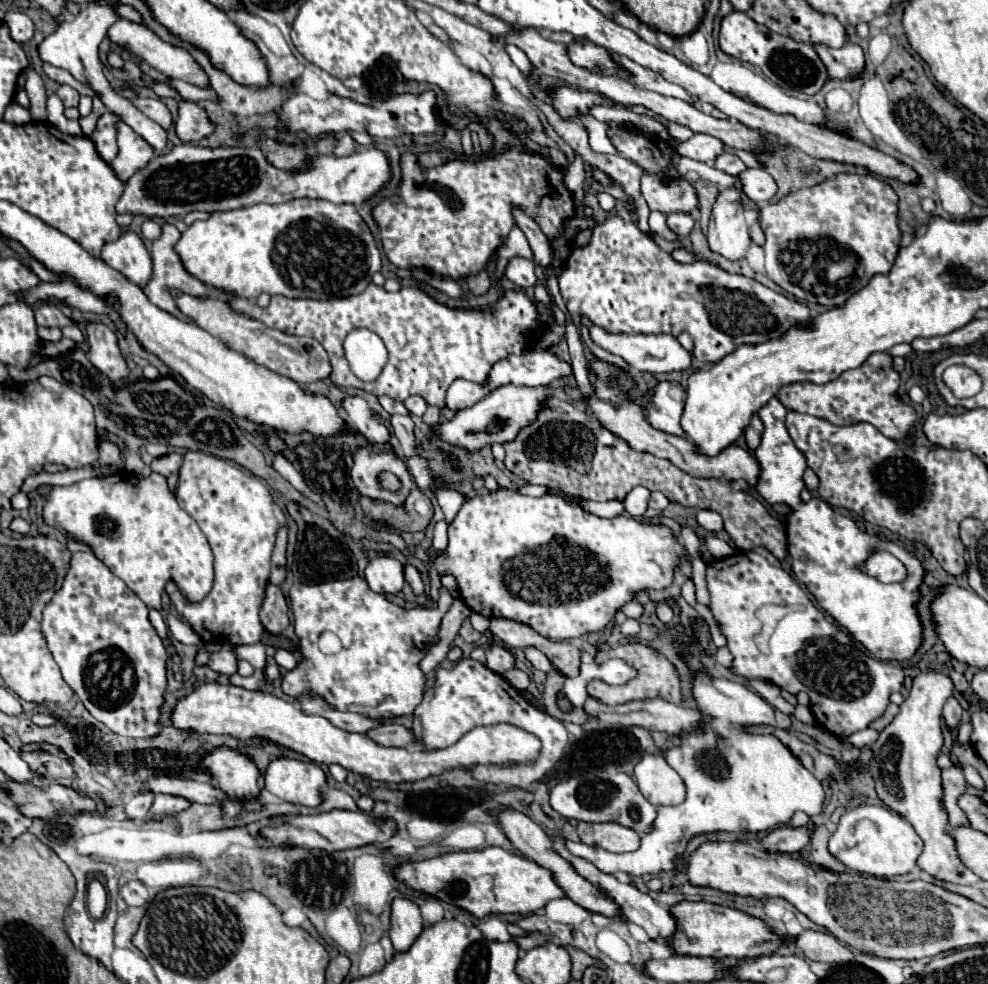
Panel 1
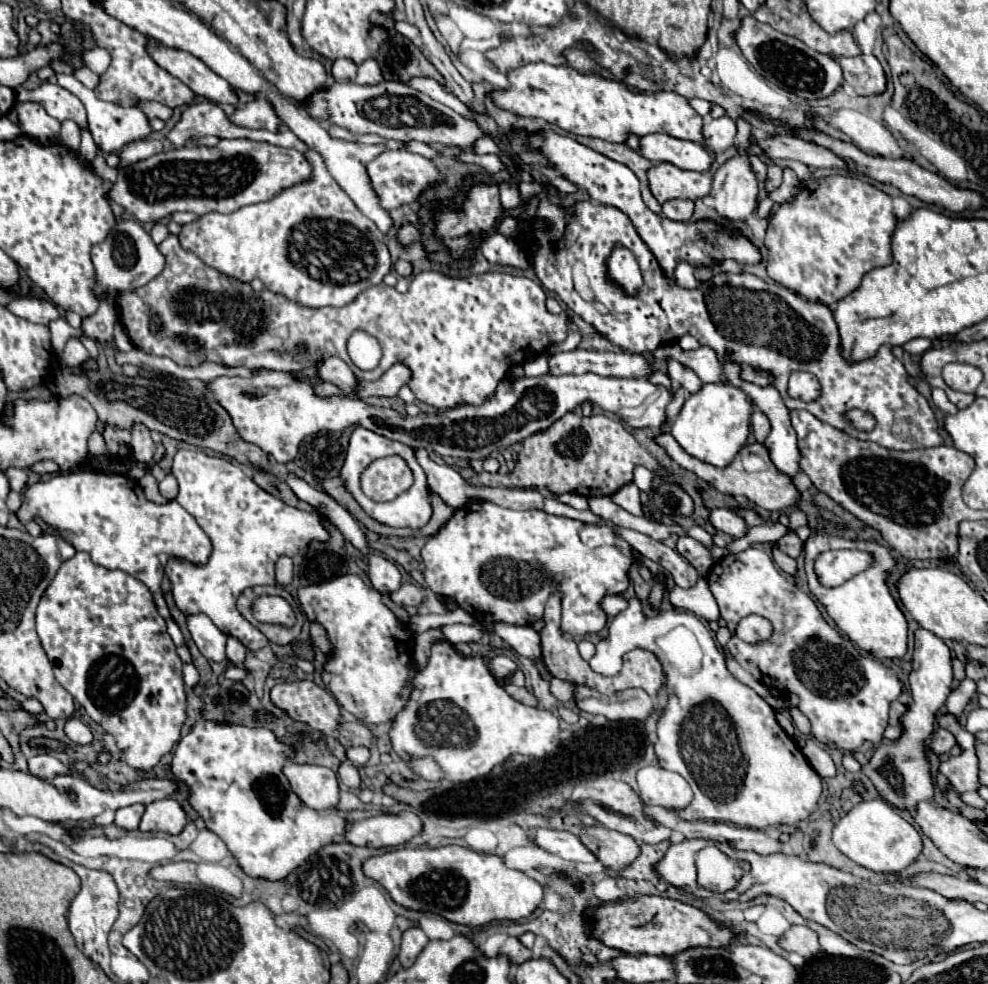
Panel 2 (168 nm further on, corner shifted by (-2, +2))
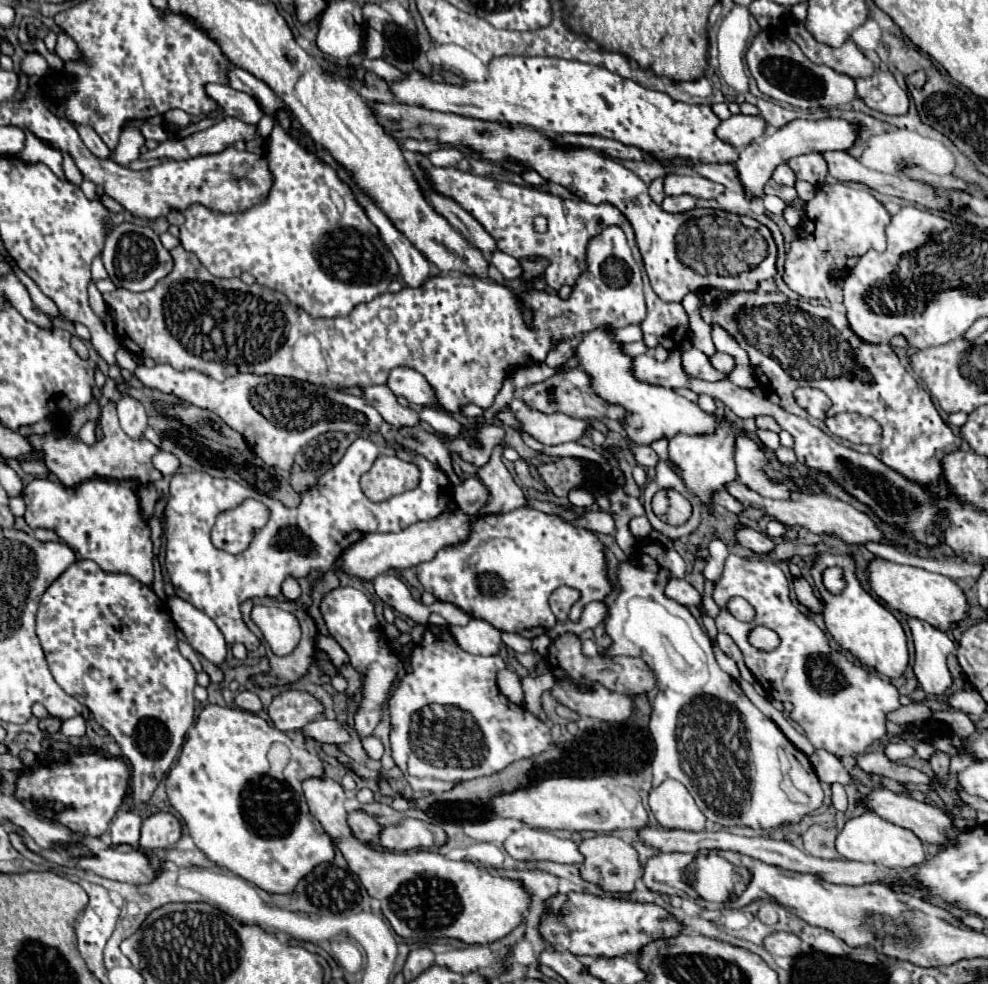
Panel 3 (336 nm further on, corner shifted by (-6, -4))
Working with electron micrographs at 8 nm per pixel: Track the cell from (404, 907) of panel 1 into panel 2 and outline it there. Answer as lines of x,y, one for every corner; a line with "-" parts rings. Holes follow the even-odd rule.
409,928
403,934
403,942
401,942
401,950
399,950
399,962
403,968
413,966
415,958
421,954
421,950
427,946
429,938
425,936
425,932
421,928

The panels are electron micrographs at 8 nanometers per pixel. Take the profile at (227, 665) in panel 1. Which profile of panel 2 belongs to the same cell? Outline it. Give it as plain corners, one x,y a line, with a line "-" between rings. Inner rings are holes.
189,614
187,628
191,632
193,642
201,650
201,654
213,662
225,660
225,642
227,636
207,618
205,614

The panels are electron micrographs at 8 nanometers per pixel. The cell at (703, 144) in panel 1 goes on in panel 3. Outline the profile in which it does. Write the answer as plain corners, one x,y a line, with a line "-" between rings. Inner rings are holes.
737,114
737,116
731,116
731,118
723,120
717,126
715,134
723,142
727,142
727,144
735,146
737,150
741,150
747,144
751,144
751,140
763,136
765,128
767,128
767,124
765,124
765,120
761,116
743,116
743,114

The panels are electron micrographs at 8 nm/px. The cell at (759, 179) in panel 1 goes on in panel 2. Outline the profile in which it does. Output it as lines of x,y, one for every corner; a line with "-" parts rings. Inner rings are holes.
769,164
769,172
767,172
767,190
775,190
779,184
781,184
781,178
783,178
783,168
777,166
777,164

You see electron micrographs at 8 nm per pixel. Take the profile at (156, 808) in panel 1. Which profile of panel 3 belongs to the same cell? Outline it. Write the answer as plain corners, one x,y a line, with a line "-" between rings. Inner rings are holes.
155,812
141,826
141,848
161,850
181,838
181,822
171,812

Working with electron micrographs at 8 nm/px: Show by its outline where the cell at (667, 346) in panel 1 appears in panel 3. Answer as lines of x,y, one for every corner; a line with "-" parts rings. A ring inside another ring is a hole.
715,352
711,358
709,358
709,362
713,364
713,368
715,370
719,370
719,372
723,372
723,374
727,374
727,372
731,372
731,368
733,368
733,360
731,360
731,356
727,356
727,354
723,354
723,352

